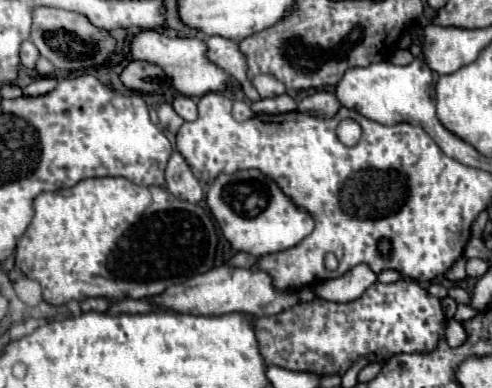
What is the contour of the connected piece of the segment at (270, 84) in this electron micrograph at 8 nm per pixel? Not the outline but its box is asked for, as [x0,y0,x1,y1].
[252,75,286,97]

